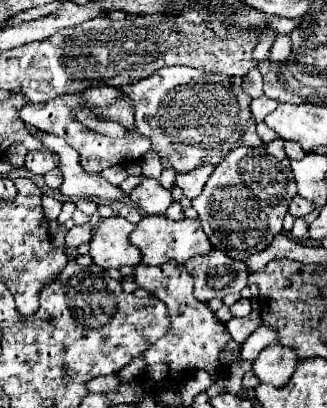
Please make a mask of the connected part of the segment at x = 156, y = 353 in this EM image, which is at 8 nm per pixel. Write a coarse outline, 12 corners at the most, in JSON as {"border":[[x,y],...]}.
{"border":[[185,266],[135,268],[161,298],[169,332],[145,354],[147,390],[185,368],[217,370],[231,338],[193,296]]}

